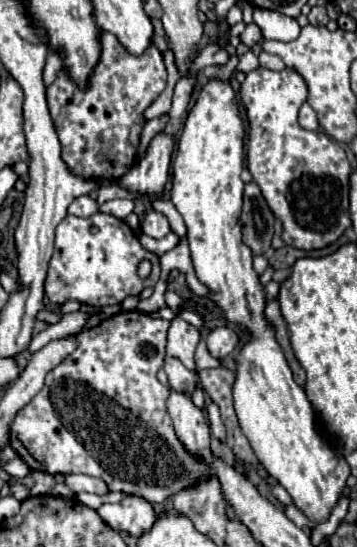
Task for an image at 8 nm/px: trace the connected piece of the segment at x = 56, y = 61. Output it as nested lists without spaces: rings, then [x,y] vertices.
[[[51,51],[47,55],[47,65],[45,65],[45,71],[43,71],[43,79],[45,79],[45,85],[51,85],[57,77],[57,71],[63,67],[63,55],[59,51]]]

